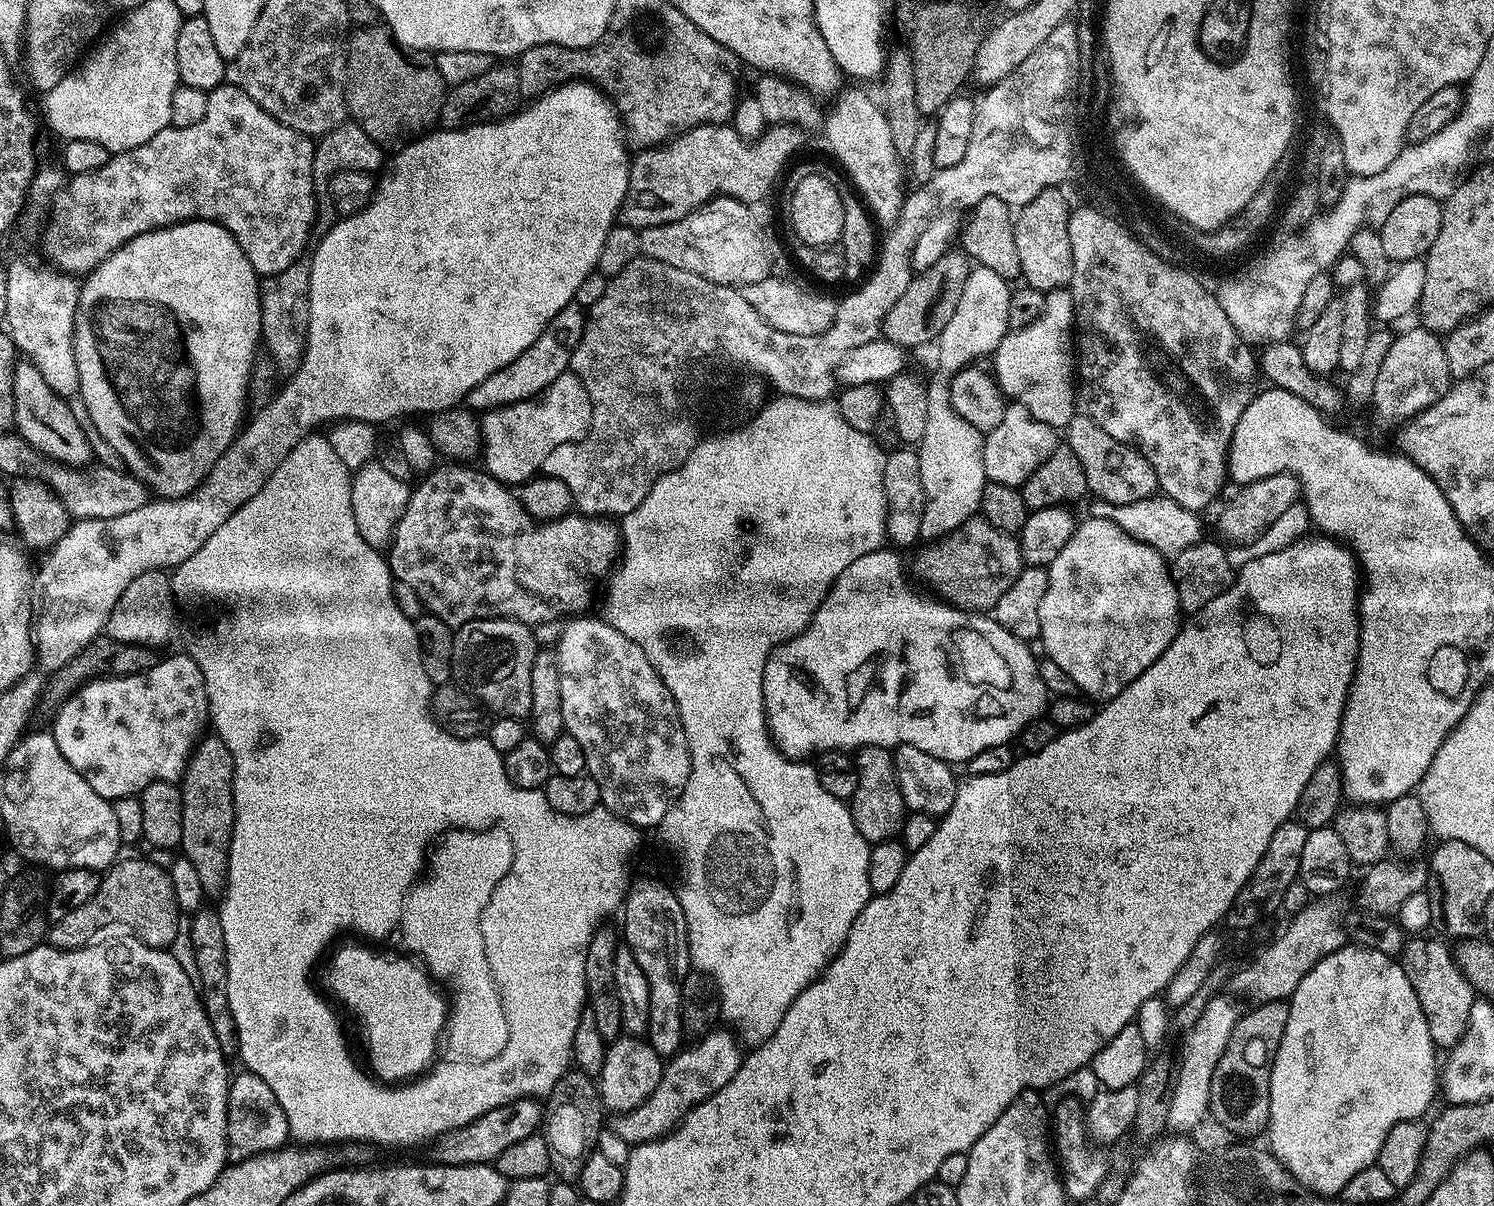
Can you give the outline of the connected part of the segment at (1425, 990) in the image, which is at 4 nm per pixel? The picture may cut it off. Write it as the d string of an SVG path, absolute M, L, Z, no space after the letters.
M1416 934L1405 939L1398 962L1404 968L1406 978L1410 978L1414 994L1418 994L1418 1006L1422 1006L1422 1014L1426 1014L1426 1026L1430 1026L1432 1043L1437 1049L1450 1050L1462 1038L1470 1022L1470 1006L1478 996L1456 965L1453 949L1430 937L1428 934Z

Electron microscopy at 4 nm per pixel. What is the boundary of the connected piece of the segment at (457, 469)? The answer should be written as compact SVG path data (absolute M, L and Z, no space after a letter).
M444 462L432 469L423 477L420 485L411 489L409 504L402 514L401 520L396 526L392 537L391 545L387 549L386 559L392 569L392 575L399 583L410 586L414 589L414 594L423 602L425 609L431 615L442 618L448 627L455 630L469 624L475 620L494 620L503 618L505 620L517 620L529 626L538 624L556 624L565 618L575 617L577 614L584 614L589 611L592 599L596 596L596 587L600 584L600 579L609 575L608 567L612 564L612 556L619 557L622 552L622 532L616 528L611 519L601 518L596 514L567 514L554 520L537 522L533 516L520 504L519 495L509 485L503 484L501 480L496 480L487 470L480 472L476 466L465 466L460 462Z

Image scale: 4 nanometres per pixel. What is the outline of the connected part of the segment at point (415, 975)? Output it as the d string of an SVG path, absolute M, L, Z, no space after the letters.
M364 947L368 948L340 948L333 954L328 964L328 988L356 1015L364 1031L364 1044L368 1047L367 1067L371 1075L381 1082L407 1082L429 1071L437 1059L436 1043L439 1040L441 1043L446 1028L446 1000L419 963L403 960L400 956L383 956L372 949L375 947Z

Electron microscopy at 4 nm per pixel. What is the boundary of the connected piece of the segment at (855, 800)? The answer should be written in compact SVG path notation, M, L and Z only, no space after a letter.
M867 744L855 753L854 759L858 768L858 790L854 790L850 807L854 826L858 826L858 834L862 834L862 838L866 838L869 845L897 839L900 831L904 829L906 809L902 794L898 790L893 749Z

